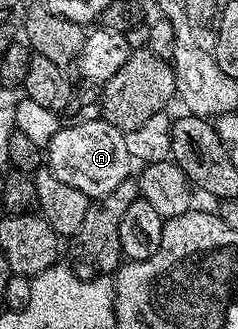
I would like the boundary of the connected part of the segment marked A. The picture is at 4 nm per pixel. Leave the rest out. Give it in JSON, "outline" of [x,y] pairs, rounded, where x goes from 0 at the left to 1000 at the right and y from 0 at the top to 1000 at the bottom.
{"outline":[[[437,359],[403,362],[357,365],[345,377],[277,374],[231,407],[231,419],[214,419],[197,453],[197,508],[223,520],[231,541],[282,553],[282,565],[307,565],[315,578],[349,578],[349,590],[366,590],[382,602],[420,602],[466,590],[466,578],[483,578],[483,565],[500,565],[500,553],[538,547],[550,535],[550,523],[542,523],[550,489],[534,468],[525,404],[454,377]]]}

